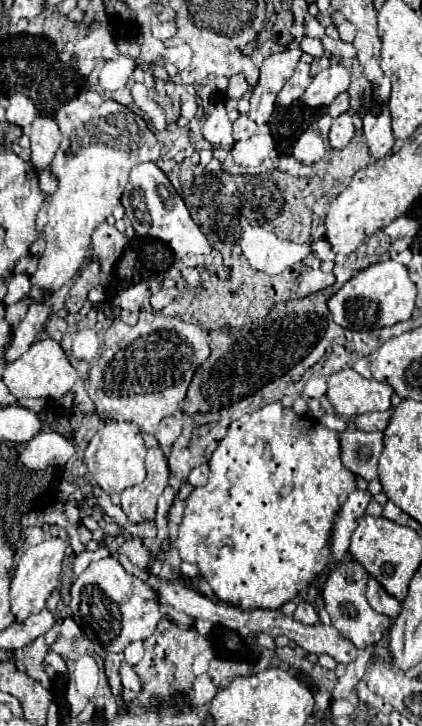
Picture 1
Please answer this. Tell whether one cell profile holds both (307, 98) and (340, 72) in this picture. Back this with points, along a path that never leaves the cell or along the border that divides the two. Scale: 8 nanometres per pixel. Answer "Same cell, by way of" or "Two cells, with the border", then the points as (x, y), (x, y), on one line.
Same cell, by way of (313, 99), (328, 87)

